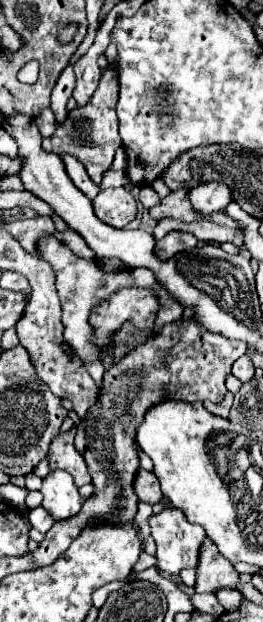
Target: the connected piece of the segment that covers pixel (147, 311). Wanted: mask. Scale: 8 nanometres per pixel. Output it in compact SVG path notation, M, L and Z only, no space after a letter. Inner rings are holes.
M122 288L112 294L96 312L92 312L90 320L96 328L96 338L100 344L108 340L108 336L118 330L124 320L132 320L132 324L140 330L152 330L152 322L158 310L156 294L148 292L148 288Z

